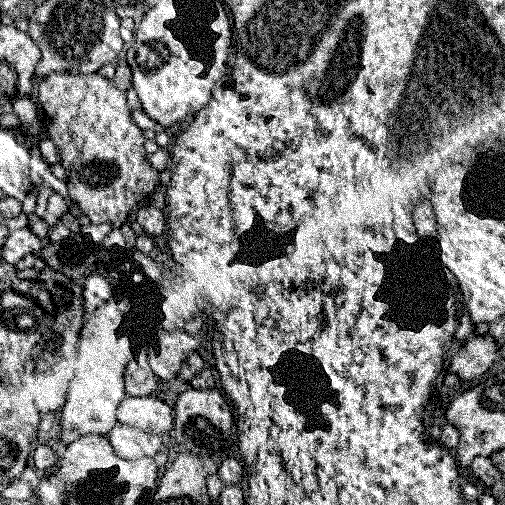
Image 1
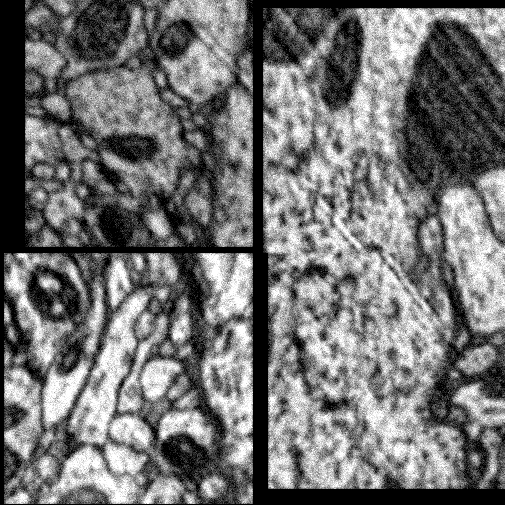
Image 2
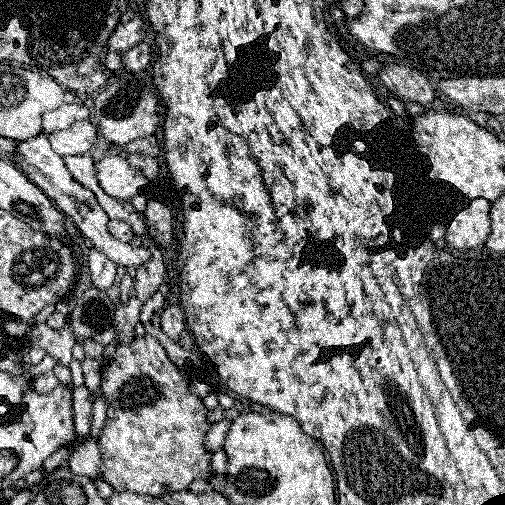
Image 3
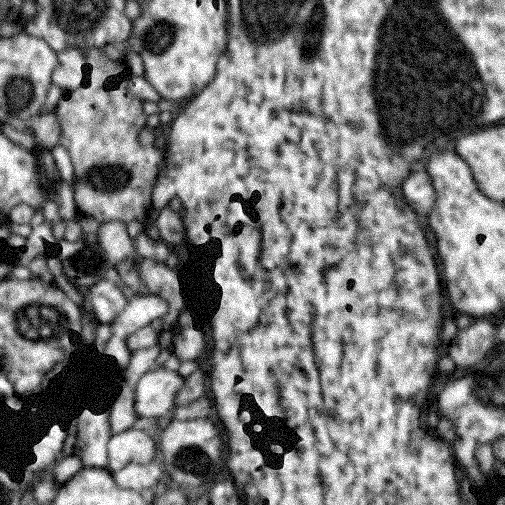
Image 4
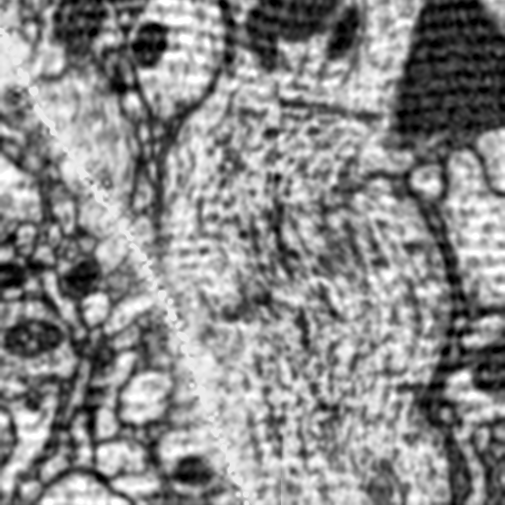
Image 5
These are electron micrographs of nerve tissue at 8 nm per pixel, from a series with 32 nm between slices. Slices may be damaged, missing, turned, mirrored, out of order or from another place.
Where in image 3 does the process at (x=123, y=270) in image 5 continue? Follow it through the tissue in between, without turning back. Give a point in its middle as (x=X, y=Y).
(x=126, y=286)

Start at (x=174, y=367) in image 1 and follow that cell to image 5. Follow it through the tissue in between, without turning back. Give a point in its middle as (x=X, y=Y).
(x=143, y=400)

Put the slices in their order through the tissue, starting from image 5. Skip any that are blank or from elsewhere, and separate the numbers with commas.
5, 4, 3, 2, 1

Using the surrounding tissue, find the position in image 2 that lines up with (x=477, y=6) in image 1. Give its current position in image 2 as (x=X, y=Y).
(x=475, y=38)

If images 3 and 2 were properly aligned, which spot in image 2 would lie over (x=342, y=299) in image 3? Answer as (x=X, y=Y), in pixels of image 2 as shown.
(x=329, y=202)

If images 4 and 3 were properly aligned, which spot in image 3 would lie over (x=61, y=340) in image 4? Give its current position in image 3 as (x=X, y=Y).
(x=50, y=244)

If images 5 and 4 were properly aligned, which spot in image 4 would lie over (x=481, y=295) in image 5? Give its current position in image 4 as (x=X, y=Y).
(x=469, y=306)

